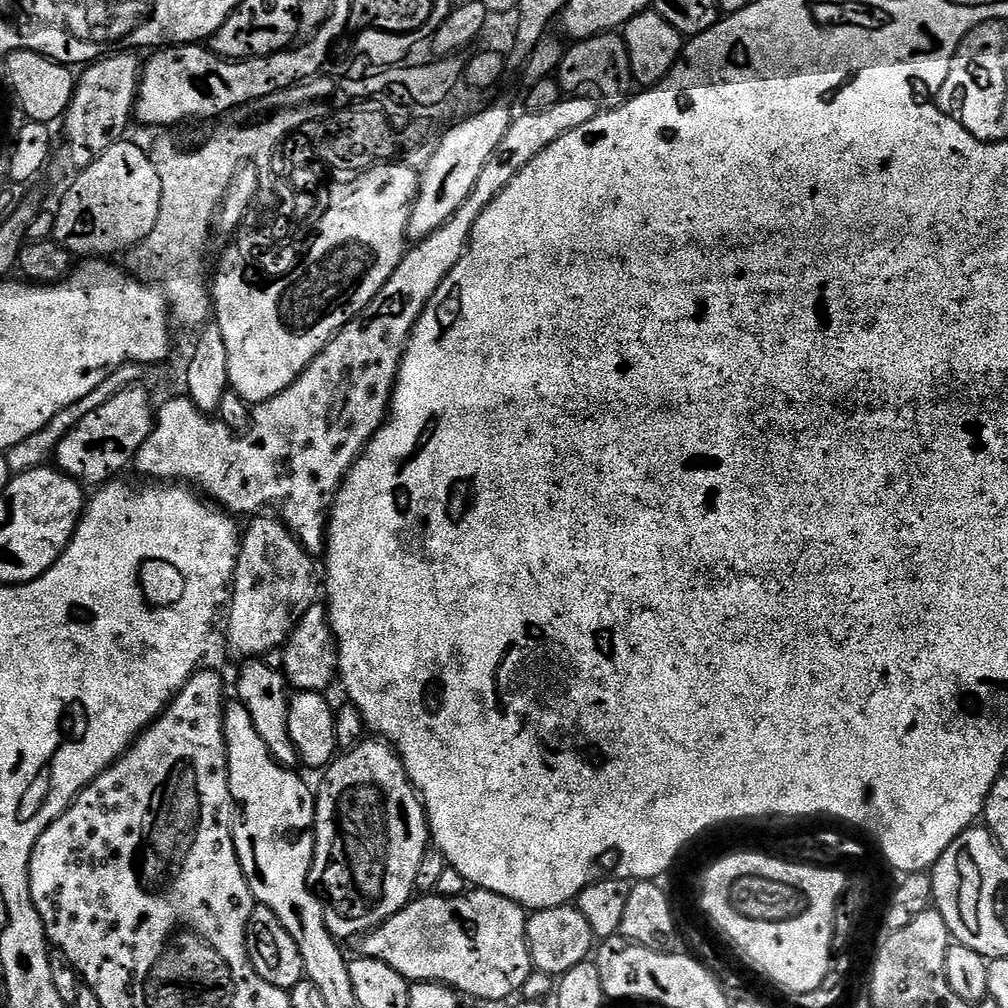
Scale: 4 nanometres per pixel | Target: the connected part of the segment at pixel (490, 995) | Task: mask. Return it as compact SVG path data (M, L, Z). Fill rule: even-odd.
M472 890L467 894L458 898L445 898L435 894L420 894L408 901L408 905L402 910L398 910L398 914L394 914L389 920L373 928L371 932L359 937L360 944L359 955L369 960L381 960L386 962L386 966L390 966L394 970L398 970L398 974L402 974L404 979L409 982L419 982L421 984L445 984L453 992L461 997L473 996L476 1000L504 1000L507 996L512 996L521 991L526 982L526 978L530 978L532 973L532 959L530 958L530 950L528 949L528 939L526 938L526 926L528 925L529 913L520 904L515 904L510 898L499 896L493 892L485 892L483 890Z

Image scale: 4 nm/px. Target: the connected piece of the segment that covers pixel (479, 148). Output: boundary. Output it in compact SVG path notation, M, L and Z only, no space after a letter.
M492 104L482 112L476 112L469 120L456 124L440 140L440 145L432 152L424 172L419 173L420 190L412 204L412 213L408 215L408 239L419 242L434 234L447 220L454 215L460 206L470 198L470 190L478 182L490 154L498 150L498 142L506 138L514 119L504 104Z

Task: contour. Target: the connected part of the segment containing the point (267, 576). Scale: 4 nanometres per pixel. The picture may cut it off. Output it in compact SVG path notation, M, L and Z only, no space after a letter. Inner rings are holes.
M272 514L257 515L256 521L243 529L240 557L230 585L228 640L240 658L264 658L270 651L283 649L302 614L318 600L313 557L283 520L268 515Z

